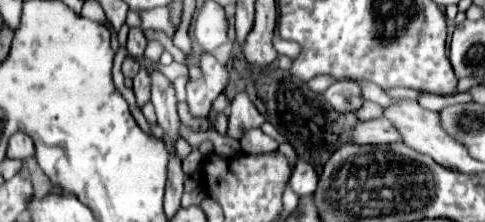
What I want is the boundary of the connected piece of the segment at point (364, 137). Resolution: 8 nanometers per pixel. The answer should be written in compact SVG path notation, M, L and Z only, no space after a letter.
M385 118L371 120L371 122L359 122L353 130L355 144L395 144L403 142L399 130Z

